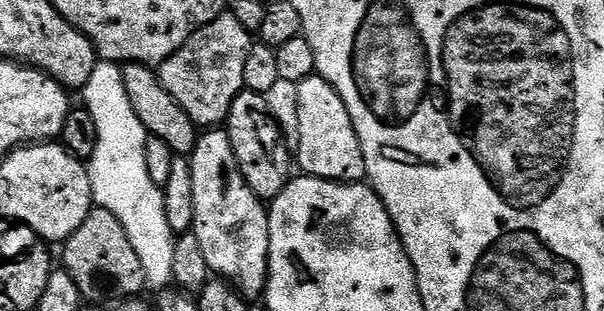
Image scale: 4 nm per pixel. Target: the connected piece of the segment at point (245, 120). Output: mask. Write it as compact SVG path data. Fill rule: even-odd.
M243 91L236 98L230 108L228 132L232 151L248 187L262 202L273 201L285 191L292 180L292 151L286 145L276 119L272 119L263 94Z

